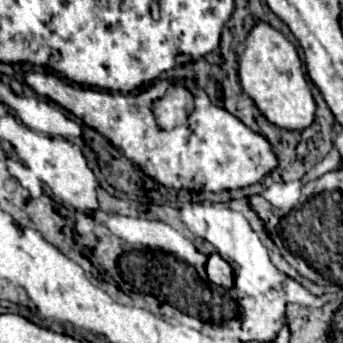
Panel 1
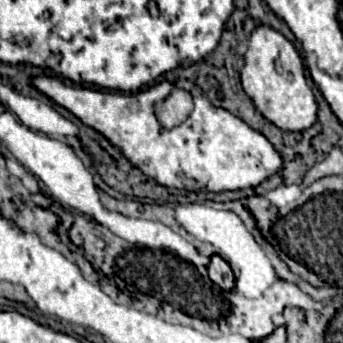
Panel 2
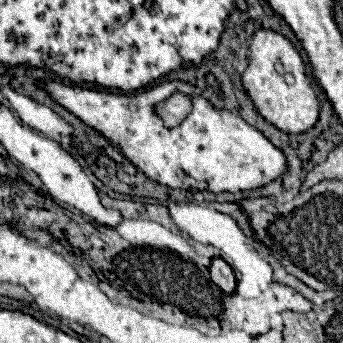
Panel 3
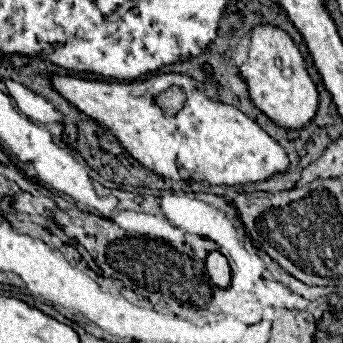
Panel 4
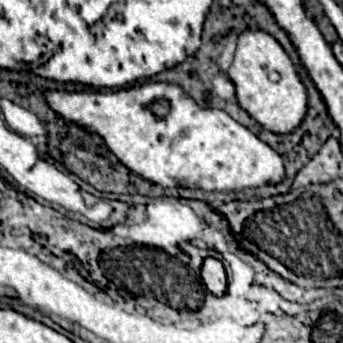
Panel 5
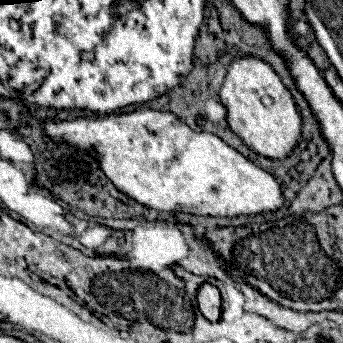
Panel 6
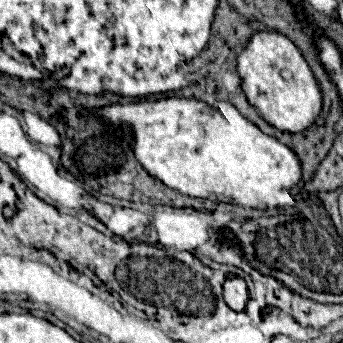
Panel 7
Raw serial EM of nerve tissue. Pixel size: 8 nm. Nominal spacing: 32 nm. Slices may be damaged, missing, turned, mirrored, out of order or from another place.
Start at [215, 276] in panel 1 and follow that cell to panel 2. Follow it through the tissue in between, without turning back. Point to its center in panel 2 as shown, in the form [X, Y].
[221, 273]

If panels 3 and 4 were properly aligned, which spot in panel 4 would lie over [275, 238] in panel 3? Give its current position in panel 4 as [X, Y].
[270, 230]

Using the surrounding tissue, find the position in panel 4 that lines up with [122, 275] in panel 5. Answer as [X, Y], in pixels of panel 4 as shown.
[127, 266]

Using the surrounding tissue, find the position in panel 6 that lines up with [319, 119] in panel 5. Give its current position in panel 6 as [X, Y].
[311, 142]

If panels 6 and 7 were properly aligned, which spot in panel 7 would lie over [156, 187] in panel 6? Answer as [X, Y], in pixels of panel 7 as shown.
[185, 173]

